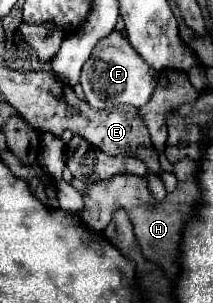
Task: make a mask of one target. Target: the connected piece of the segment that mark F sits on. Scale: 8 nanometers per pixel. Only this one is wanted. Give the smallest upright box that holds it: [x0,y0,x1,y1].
[81,31,159,109]

